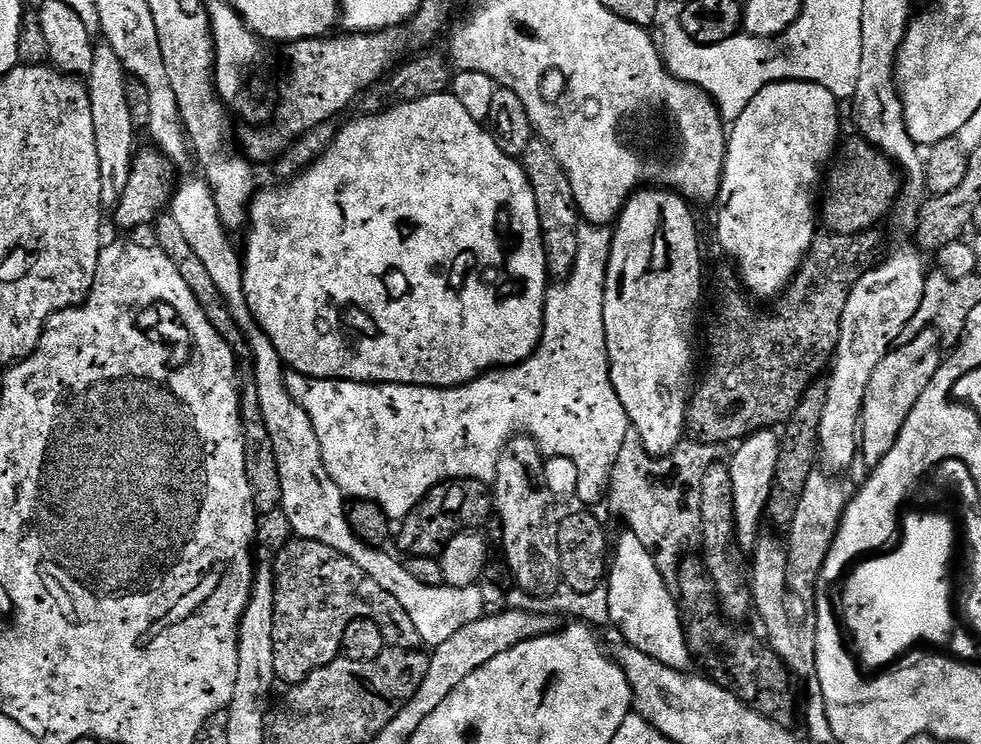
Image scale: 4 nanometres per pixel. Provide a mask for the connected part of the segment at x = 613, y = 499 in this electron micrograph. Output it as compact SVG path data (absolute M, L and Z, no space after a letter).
M630 428L622 444L622 449L618 452L618 458L615 459L614 470L611 471L611 478L609 480L609 490L606 494L606 502L610 504L611 510L626 522L625 527L627 531L632 532L638 538L638 542L642 542L642 546L646 546L652 552L658 563L659 573L662 574L663 580L670 586L677 583L680 573L680 566L677 566L675 562L676 550L674 548L674 542L678 534L673 528L680 516L679 508L682 498L676 494L675 486L669 484L668 480L676 479L676 484L680 488L686 488L689 484L695 485L702 477L704 470L721 459L720 452L721 449L717 445L702 445L695 441L684 440L681 441L669 456L651 456L642 446L640 436Z

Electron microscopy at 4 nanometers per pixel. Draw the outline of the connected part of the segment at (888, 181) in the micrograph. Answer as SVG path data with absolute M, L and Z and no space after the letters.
M855 138L856 140L845 139L843 141L842 147L835 153L834 159L831 161L830 167L826 172L826 183L822 188L822 224L828 232L837 232L839 236L859 236L861 232L866 232L875 229L875 224L879 222L880 219L887 217L891 213L897 196L900 195L900 189L902 187L902 176L898 171L895 164L892 163L888 157L883 156L878 149L876 149L873 144L868 143L867 140L863 138Z

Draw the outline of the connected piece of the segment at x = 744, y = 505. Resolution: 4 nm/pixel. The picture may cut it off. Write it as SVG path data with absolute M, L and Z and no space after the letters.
M761 430L739 441L732 461L727 461L730 481L733 483L734 518L736 519L735 539L744 550L755 548L761 535L760 523L764 524L768 499L775 484L775 466L778 464L781 437L772 430Z

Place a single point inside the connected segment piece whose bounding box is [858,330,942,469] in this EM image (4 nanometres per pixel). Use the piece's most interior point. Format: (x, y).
(902, 377)

